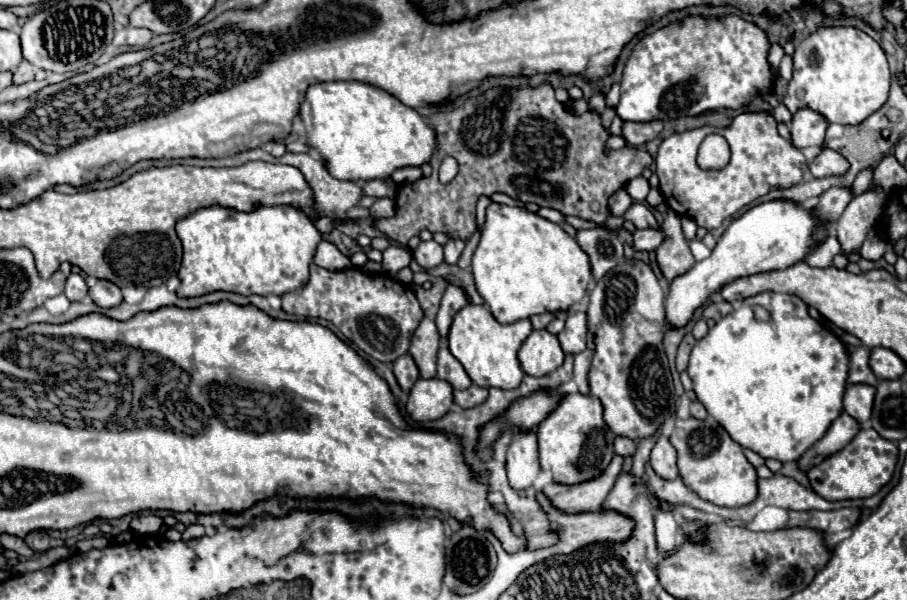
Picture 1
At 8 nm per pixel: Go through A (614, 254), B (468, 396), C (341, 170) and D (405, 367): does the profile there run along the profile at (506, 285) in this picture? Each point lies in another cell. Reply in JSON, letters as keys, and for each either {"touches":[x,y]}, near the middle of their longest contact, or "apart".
{"A":{"touches":[587,257]},"B":"apart","C":"apart","D":"apart"}

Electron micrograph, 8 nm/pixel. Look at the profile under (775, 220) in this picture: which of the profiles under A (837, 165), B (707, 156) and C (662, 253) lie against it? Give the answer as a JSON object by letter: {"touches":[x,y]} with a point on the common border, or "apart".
{"A":"apart","B":"apart","C":{"touches":[682,273]}}

